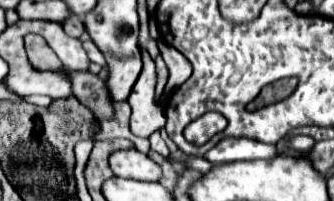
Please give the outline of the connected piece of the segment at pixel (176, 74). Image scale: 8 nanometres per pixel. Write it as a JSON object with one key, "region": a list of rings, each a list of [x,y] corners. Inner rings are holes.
{"region":[[[158,41],[158,48],[163,60],[166,61],[168,71],[170,71],[170,79],[168,79],[168,83],[166,83],[164,93],[170,93],[170,91],[174,91],[176,87],[180,87],[182,81],[186,81],[186,79],[190,77],[192,67],[190,67],[190,63],[180,55],[177,49],[174,49],[174,47],[164,41]]]}

